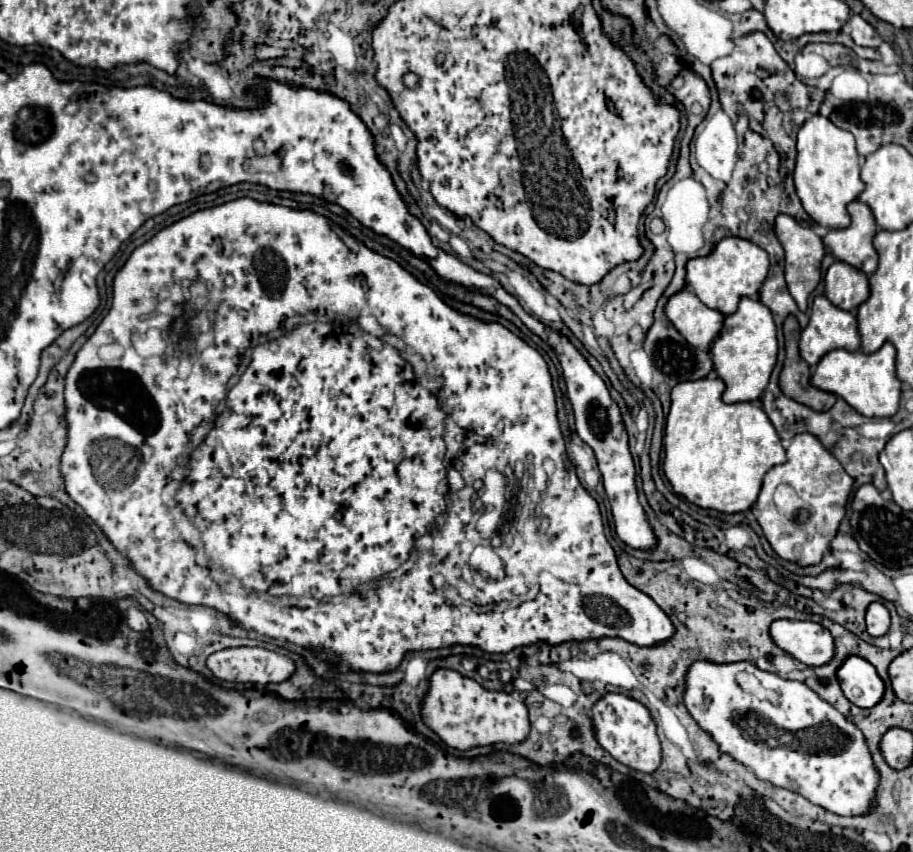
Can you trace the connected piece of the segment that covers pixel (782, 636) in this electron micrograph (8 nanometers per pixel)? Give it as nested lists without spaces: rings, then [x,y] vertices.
[[[774,620],[770,636],[778,648],[806,666],[822,666],[834,654],[830,632],[816,622],[802,620]]]

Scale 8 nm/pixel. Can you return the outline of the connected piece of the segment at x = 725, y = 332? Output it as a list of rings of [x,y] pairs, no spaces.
[[[744,296],[738,304],[738,310],[734,314],[724,316],[722,330],[712,342],[710,354],[718,378],[722,378],[726,384],[726,390],[722,394],[722,400],[726,404],[758,400],[768,384],[768,378],[778,358],[776,326],[772,312],[760,300]]]

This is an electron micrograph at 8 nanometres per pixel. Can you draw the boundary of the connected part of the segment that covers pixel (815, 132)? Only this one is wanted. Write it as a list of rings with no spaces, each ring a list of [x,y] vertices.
[[[816,114],[798,130],[798,156],[794,168],[796,194],[808,216],[826,228],[842,230],[850,226],[846,206],[864,190],[854,136],[848,130],[834,126],[828,118]]]

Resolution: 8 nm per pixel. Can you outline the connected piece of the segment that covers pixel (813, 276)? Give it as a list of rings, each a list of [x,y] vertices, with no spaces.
[[[780,214],[774,222],[774,232],[784,248],[784,258],[786,258],[786,266],[784,266],[784,276],[786,276],[786,284],[788,284],[788,292],[790,296],[796,300],[798,308],[804,312],[808,306],[808,296],[810,292],[816,288],[816,284],[820,282],[820,262],[824,256],[824,244],[822,238],[816,236],[812,232],[812,228],[804,228],[800,226],[792,216]]]

